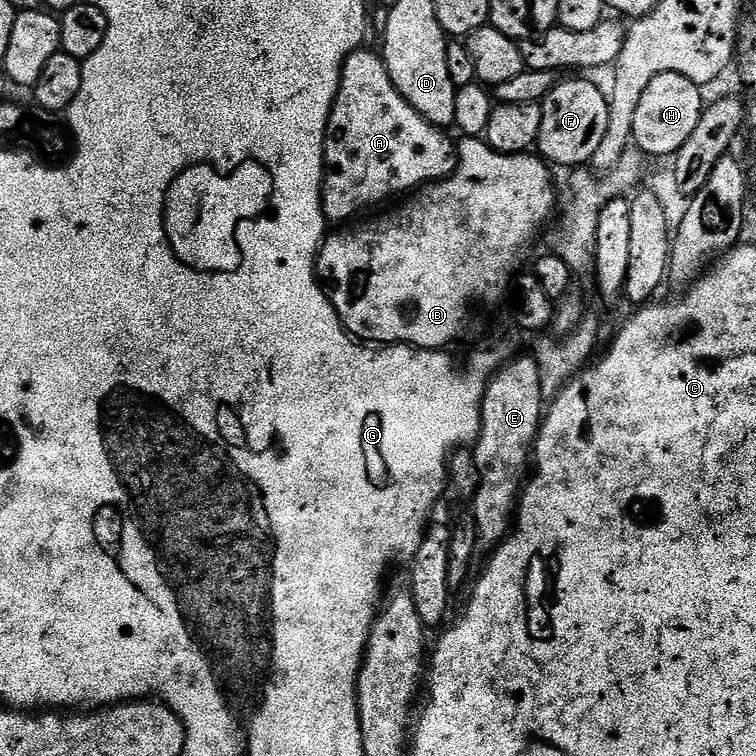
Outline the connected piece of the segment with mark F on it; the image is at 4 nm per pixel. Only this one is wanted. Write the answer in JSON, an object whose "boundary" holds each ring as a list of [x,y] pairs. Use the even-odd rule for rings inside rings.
{"boundary":[[[564,80],[555,85],[540,104],[542,126],[538,141],[538,152],[549,165],[587,165],[606,135],[609,97],[596,84],[588,80]],[[540,148],[540,149],[539,149]]]}

